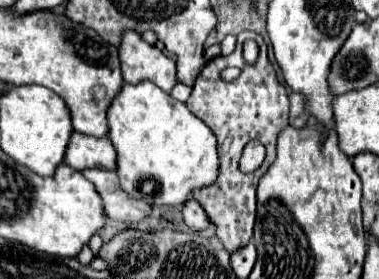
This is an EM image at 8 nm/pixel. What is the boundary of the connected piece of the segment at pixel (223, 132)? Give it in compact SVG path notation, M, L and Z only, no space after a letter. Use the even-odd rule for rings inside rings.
M241 32L237 36L235 52L229 56L217 56L205 64L199 72L193 92L185 102L187 108L201 118L217 136L217 152L219 152L219 176L211 186L199 188L193 192L193 198L205 208L209 222L217 228L215 236L223 242L227 252L235 252L249 244L253 236L255 224L255 188L259 178L269 170L271 162L275 160L275 142L283 126L289 122L289 96L287 88L277 80L275 68L267 58L267 46L257 32ZM245 40L255 40L259 44L259 60L255 66L245 66L241 48ZM227 66L243 66L239 78L225 82L221 72ZM249 140L259 140L267 148L265 162L259 170L251 174L243 174L239 170L239 156L243 146Z

